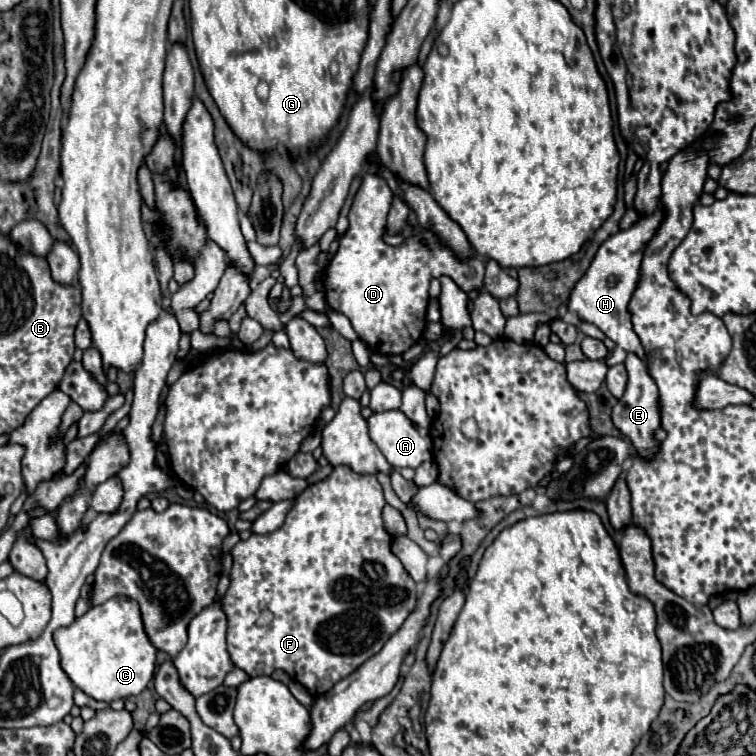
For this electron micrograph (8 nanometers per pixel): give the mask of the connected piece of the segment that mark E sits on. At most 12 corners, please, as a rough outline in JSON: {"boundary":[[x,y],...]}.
{"boundary":[[635,354],[627,390],[611,410],[615,428],[651,458],[659,446],[659,394]]}

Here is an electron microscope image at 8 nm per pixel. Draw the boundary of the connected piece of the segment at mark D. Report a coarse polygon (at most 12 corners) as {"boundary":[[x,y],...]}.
{"boundary":[[415,228],[401,246],[341,238],[323,276],[331,310],[383,356],[425,332],[429,282],[483,288]]}

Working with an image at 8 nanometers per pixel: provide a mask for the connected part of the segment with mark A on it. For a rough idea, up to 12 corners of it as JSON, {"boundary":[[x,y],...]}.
{"boundary":[[399,410],[373,414],[371,440],[395,468],[433,458],[429,430]]}

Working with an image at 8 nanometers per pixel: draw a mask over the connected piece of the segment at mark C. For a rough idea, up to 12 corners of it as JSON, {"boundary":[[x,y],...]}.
{"boundary":[[111,598],[55,646],[75,688],[99,702],[137,696],[155,646],[137,602]]}

